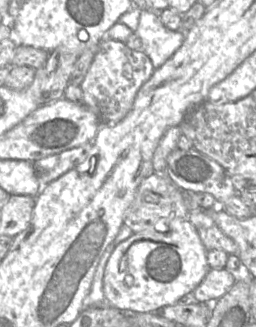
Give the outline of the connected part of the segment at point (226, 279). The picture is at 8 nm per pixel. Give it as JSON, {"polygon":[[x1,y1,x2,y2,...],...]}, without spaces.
{"polygon":[[211,268,191,295,197,303,212,304,225,295,235,283,231,272,224,268]]}

